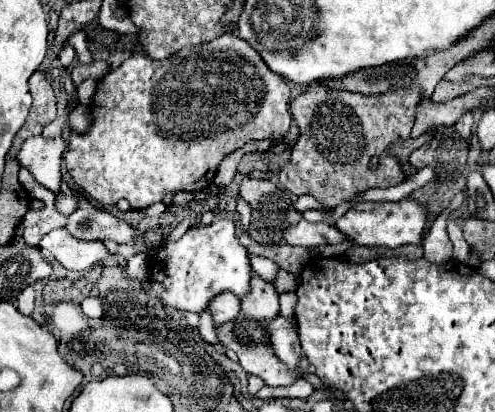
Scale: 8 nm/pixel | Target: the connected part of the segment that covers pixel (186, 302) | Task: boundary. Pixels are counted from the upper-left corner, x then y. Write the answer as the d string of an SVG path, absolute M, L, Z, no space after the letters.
M223 218L209 226L193 226L185 232L181 240L169 242L165 244L165 248L159 248L155 256L151 256L151 278L167 286L167 294L163 298L165 306L171 306L177 310L189 310L189 312L203 312L209 306L209 302L223 292L231 292L239 300L245 300L249 296L251 292L249 252L235 234L235 222L231 218Z

